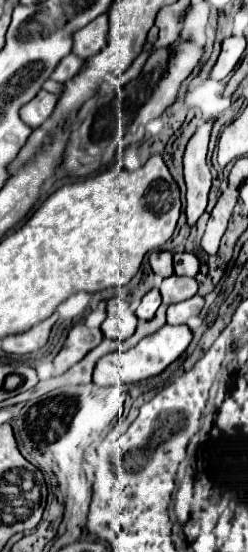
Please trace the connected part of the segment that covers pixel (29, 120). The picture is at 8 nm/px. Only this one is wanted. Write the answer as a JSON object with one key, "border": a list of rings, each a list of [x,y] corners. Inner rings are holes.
{"border":[[[41,89],[23,109],[21,109],[21,119],[29,125],[29,127],[39,127],[39,125],[43,125],[49,117],[51,117],[51,113],[53,113],[53,109],[55,109],[55,105],[57,105],[57,95],[55,93],[49,93],[49,91],[45,91],[45,89]]]}

